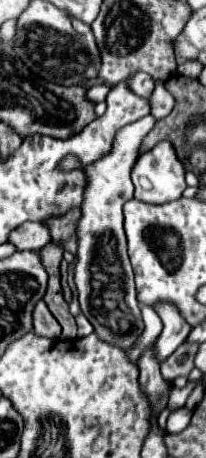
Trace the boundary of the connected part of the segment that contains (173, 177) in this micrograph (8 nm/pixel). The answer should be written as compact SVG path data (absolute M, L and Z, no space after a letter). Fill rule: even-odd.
M158 143L152 151L138 157L132 169L132 183L134 183L134 197L144 203L160 205L182 197L182 191L186 189L184 167L178 163L178 157L174 155L174 149L170 147L170 143Z

